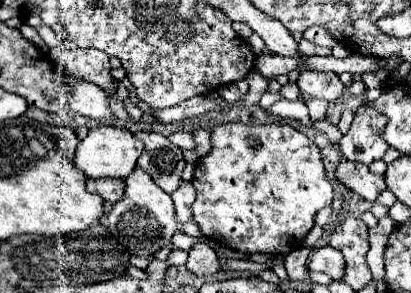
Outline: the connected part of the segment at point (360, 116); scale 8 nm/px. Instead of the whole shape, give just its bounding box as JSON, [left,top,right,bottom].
[340,104,388,164]

